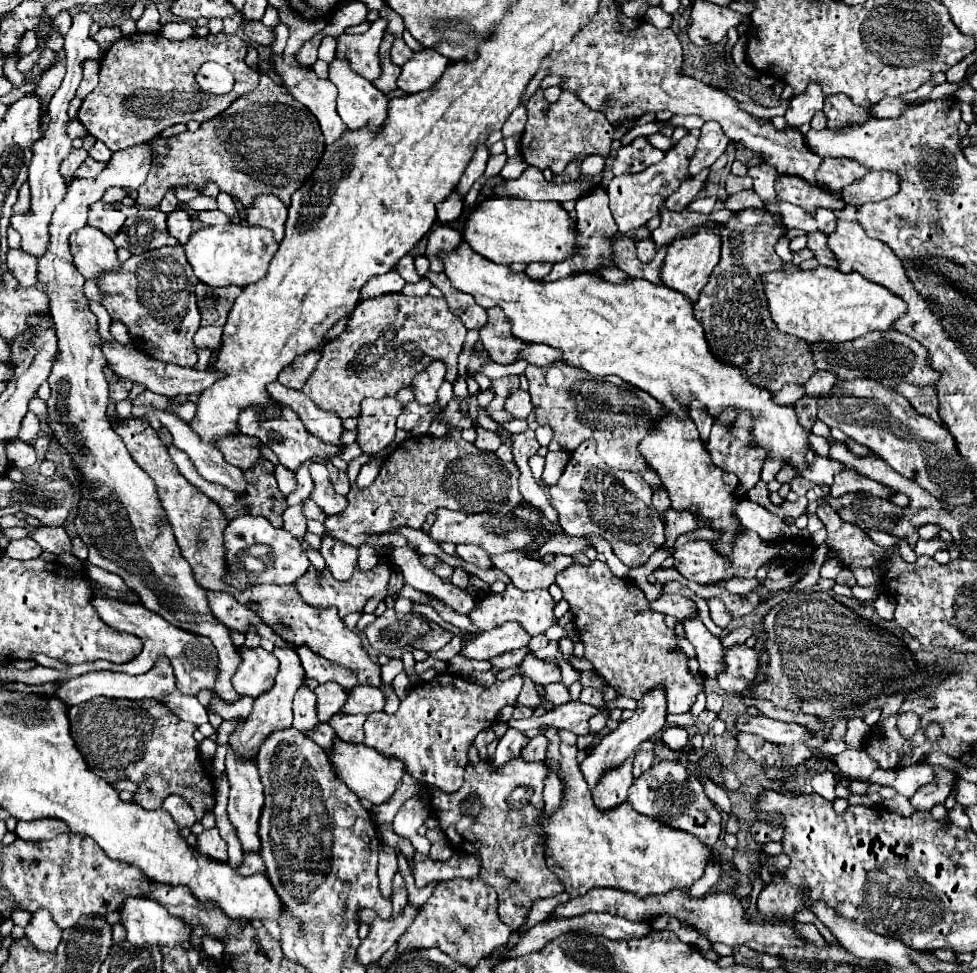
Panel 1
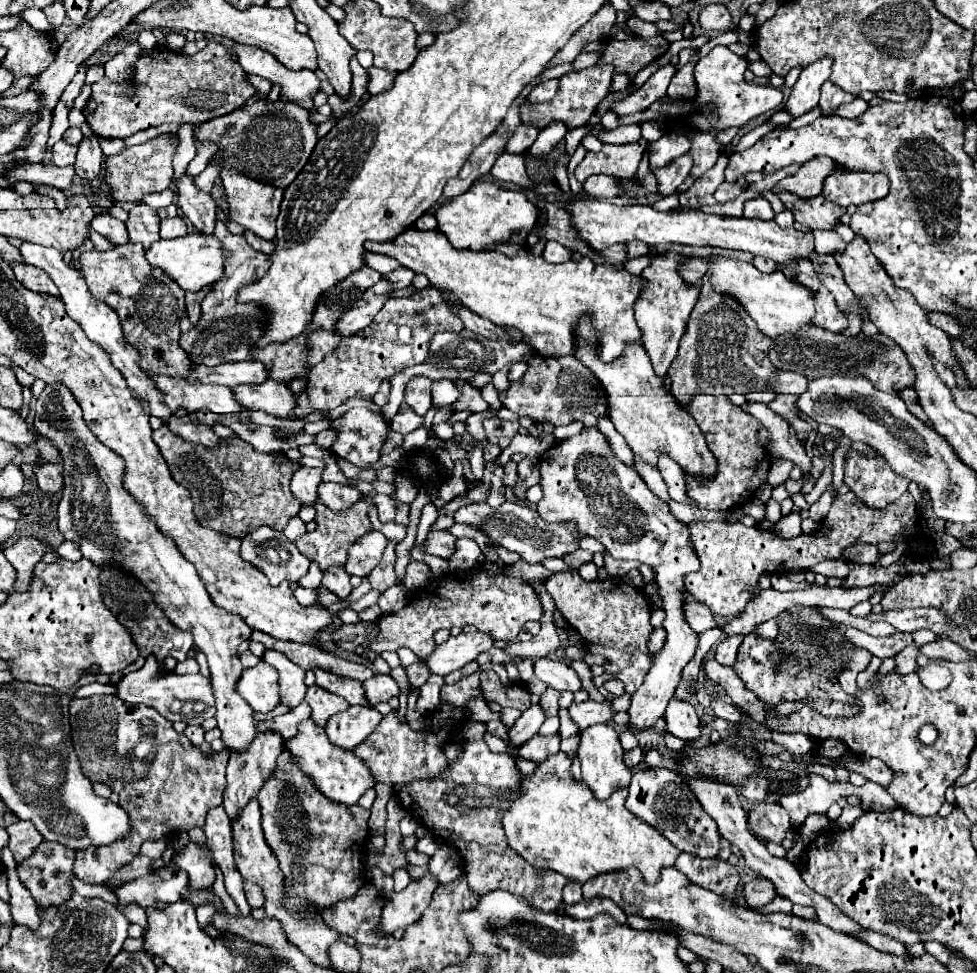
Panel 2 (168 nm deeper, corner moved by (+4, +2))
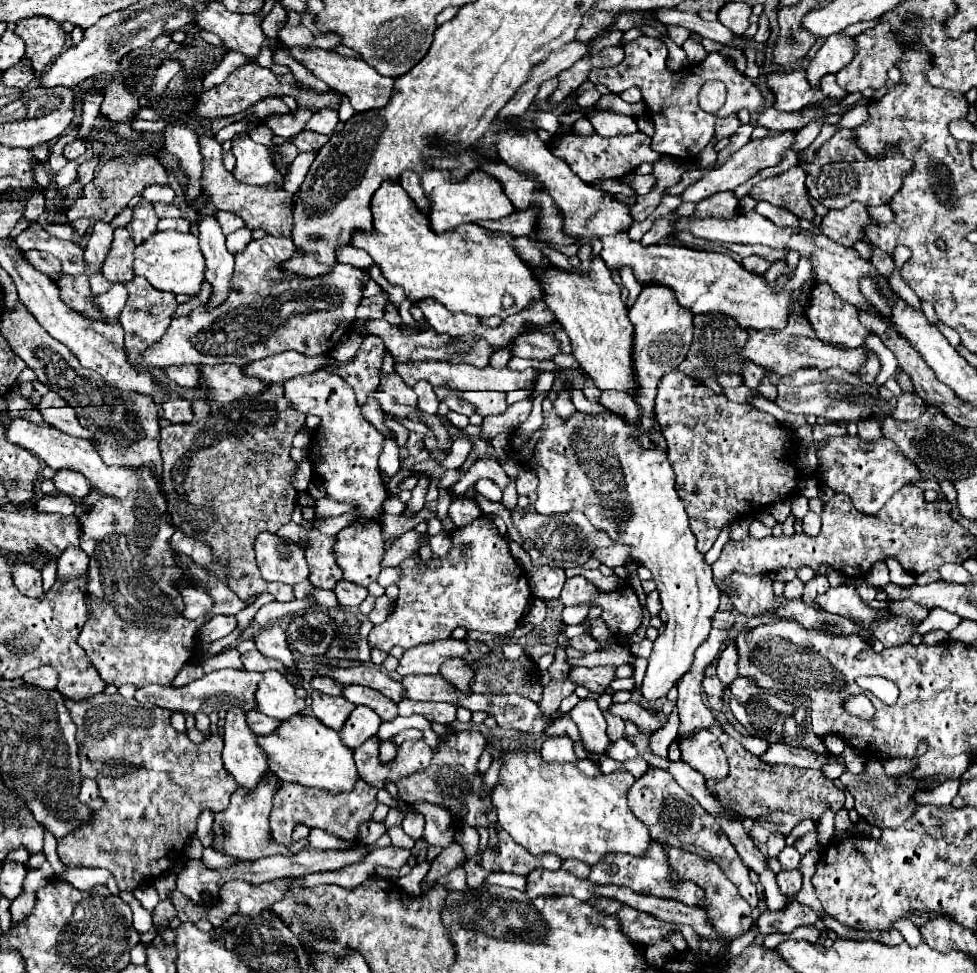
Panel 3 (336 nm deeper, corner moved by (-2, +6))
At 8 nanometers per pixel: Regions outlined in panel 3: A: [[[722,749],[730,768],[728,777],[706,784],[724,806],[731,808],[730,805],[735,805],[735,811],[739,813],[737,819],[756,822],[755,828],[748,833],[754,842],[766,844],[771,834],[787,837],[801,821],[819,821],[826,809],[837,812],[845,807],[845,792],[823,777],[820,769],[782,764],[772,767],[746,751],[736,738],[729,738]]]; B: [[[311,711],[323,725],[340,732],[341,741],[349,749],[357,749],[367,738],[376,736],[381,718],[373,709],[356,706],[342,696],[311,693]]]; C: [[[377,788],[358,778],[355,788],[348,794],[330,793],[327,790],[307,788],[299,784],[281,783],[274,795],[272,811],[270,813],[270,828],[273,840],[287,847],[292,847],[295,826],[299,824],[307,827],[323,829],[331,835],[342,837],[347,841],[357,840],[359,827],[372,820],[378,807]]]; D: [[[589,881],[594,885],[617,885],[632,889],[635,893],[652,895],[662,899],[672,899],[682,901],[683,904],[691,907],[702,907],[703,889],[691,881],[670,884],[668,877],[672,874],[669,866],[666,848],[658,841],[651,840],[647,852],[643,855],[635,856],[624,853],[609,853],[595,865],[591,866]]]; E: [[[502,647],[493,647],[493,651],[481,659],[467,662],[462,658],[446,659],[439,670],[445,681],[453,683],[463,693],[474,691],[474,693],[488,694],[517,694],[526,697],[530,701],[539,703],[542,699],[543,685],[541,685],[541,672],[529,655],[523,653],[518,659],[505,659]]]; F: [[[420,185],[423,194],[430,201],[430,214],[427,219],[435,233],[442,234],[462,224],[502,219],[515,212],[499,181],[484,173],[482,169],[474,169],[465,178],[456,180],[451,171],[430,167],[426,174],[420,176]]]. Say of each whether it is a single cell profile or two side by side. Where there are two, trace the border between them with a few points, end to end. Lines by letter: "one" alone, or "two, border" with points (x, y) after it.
A: one
B: two, border (356, 706), (350, 712), (340, 732)
C: one
D: one
E: two, border (469, 663), (474, 673), (469, 681), (471, 690)
F: one

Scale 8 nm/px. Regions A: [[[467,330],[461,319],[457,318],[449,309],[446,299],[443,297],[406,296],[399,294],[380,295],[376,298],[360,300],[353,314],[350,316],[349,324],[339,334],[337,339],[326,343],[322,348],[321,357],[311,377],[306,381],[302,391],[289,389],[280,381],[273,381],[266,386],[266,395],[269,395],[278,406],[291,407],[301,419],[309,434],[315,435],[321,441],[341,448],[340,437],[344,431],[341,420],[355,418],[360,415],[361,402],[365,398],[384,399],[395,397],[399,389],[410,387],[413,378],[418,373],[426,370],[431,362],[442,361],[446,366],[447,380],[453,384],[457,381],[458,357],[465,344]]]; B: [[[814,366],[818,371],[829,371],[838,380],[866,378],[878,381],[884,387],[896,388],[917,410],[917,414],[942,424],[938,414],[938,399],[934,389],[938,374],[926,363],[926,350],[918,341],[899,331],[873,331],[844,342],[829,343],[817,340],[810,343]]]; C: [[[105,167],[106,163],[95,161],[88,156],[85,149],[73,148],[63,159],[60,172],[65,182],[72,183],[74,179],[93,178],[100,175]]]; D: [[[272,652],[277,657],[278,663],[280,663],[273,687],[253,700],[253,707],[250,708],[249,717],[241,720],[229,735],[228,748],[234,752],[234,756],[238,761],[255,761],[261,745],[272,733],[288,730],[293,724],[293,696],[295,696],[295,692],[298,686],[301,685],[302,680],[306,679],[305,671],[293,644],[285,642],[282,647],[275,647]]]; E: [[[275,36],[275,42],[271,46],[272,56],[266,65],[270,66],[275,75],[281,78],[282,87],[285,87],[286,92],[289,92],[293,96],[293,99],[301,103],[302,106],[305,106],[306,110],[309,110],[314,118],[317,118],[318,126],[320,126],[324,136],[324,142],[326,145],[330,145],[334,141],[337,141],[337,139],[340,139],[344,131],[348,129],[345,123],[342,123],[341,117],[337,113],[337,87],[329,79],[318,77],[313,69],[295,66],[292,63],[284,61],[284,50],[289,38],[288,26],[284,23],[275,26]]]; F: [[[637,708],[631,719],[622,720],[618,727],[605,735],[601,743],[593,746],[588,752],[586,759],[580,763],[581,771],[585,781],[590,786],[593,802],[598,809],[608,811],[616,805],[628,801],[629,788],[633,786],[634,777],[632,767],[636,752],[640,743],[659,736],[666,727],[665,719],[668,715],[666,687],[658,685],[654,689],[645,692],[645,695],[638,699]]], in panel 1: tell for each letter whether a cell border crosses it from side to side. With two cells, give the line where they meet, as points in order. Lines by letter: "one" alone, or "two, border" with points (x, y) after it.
A: two, border (301, 392), (318, 406), (335, 413), (341, 419)
B: two, border (933, 386), (920, 386), (902, 382), (897, 388)
C: two, border (87, 155), (73, 172), (72, 176), (74, 178)
D: one
E: one
F: two, border (634, 753), (617, 766), (607, 768), (591, 790)

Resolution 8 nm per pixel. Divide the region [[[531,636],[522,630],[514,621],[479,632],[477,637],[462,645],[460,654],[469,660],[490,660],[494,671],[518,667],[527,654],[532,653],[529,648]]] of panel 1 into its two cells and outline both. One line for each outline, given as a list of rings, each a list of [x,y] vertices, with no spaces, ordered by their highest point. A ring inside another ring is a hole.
[[[510,621],[490,631],[479,632],[475,639],[462,645],[460,654],[469,660],[490,660],[512,649],[528,646],[530,639],[531,636],[521,626]]]
[[[525,646],[512,649],[511,651],[502,653],[502,655],[496,655],[496,657],[490,659],[490,662],[494,671],[498,671],[498,669],[504,670],[509,669],[510,667],[518,667],[529,653],[532,653],[531,648]]]

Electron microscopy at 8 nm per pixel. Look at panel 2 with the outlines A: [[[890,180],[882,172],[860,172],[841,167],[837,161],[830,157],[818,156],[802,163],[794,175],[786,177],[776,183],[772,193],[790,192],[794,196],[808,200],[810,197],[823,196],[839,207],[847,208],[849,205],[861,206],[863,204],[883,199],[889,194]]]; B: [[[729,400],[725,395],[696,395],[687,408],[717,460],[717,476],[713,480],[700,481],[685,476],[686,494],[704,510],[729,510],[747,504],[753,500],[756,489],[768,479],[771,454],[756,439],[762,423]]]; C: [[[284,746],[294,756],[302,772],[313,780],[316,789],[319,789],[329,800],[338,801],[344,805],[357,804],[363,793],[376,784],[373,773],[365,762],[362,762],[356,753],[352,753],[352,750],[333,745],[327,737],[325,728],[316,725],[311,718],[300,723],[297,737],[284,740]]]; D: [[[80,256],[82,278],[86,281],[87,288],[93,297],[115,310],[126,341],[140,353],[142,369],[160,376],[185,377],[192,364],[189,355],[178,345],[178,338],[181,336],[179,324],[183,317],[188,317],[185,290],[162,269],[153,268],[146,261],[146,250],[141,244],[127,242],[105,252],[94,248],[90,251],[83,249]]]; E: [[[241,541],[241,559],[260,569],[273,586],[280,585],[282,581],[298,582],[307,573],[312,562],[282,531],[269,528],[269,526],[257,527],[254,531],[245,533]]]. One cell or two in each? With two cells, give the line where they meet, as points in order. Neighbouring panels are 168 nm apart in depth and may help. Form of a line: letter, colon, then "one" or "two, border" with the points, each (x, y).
A: two, border (841, 167), (824, 180), (821, 186), (821, 195)
B: one
C: one
D: one
E: one

